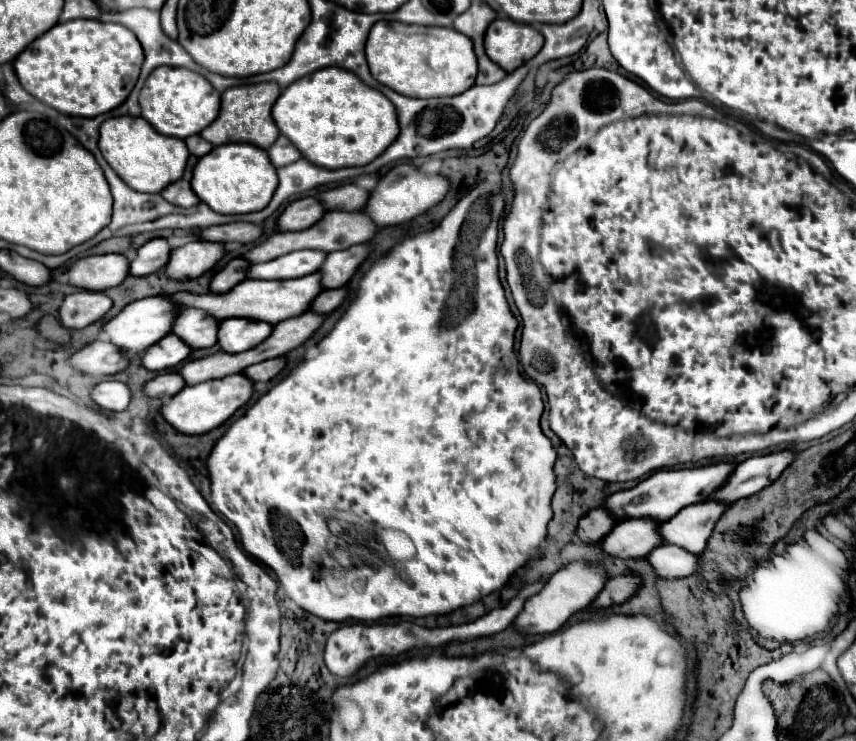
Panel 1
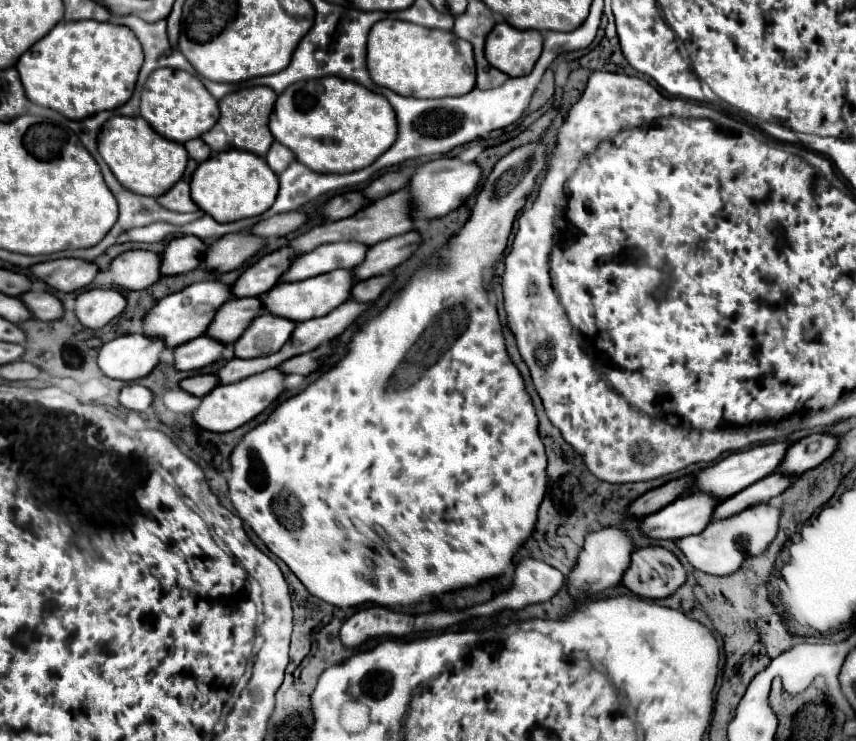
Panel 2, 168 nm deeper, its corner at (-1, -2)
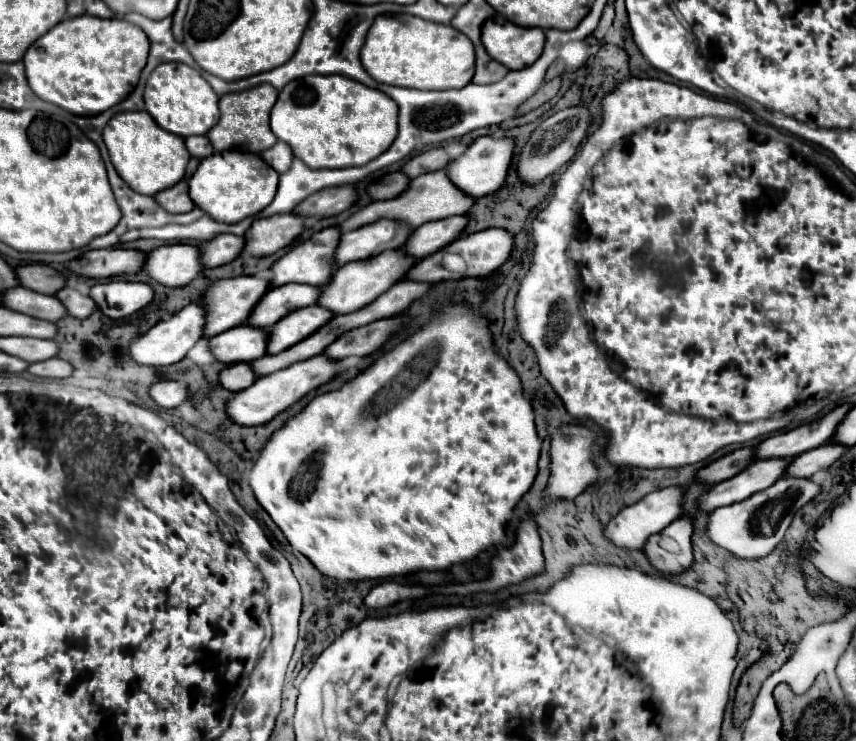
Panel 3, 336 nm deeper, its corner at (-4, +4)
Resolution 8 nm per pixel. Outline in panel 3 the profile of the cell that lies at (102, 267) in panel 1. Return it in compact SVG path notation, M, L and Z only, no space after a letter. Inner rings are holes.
M192 244L156 248L148 254L144 270L164 286L186 286L204 270L200 248Z

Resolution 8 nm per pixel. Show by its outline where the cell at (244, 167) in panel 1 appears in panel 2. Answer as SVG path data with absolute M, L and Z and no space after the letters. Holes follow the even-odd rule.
M227 150L215 152L203 164L199 164L191 180L191 198L215 220L235 222L241 218L261 216L265 210L269 210L275 202L277 188L277 174L269 168L265 158L259 158L257 154L245 150Z

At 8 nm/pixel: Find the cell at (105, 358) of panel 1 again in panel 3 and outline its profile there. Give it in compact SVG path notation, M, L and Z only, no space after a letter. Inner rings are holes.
M190 304L190 306L182 308L174 318L158 322L154 328L148 330L148 334L134 340L130 344L130 354L138 364L146 364L146 366L170 366L170 364L176 364L204 336L204 324L206 324L204 306L202 304Z

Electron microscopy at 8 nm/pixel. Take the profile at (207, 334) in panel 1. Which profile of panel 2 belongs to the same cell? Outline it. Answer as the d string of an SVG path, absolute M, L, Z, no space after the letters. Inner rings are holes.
M231 298L215 312L205 336L221 344L233 344L247 328L247 322L259 314L263 314L263 310L257 298Z

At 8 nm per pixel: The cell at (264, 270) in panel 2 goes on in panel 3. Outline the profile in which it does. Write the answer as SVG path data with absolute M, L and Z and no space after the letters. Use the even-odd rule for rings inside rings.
M338 226L326 228L322 232L316 232L310 240L300 242L298 246L294 246L288 254L284 254L274 266L274 280L272 286L282 286L282 284L290 284L290 282L298 282L298 284L312 284L312 286L324 286L332 280L336 264L334 264L334 252L340 244L340 236L342 230Z

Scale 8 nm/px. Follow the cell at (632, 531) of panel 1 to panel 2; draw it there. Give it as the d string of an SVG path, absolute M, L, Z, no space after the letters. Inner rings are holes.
M705 494L681 496L659 512L643 518L641 532L653 540L679 540L699 534L711 522L711 508L717 500Z

